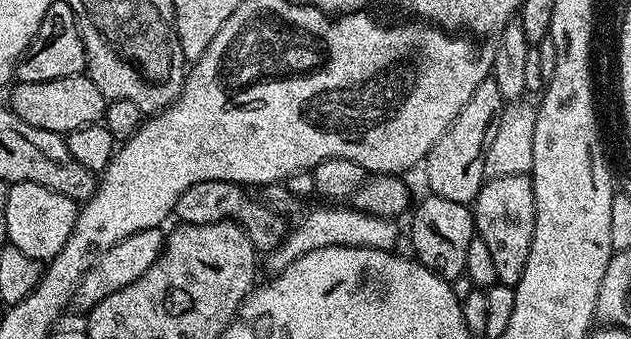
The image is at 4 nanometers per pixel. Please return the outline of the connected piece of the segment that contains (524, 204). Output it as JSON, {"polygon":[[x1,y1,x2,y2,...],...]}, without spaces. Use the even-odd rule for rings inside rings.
{"polygon":[[527,174,505,175,483,184,472,202,476,235,488,246,496,266,497,284,518,285,528,263,534,234,534,183]]}

